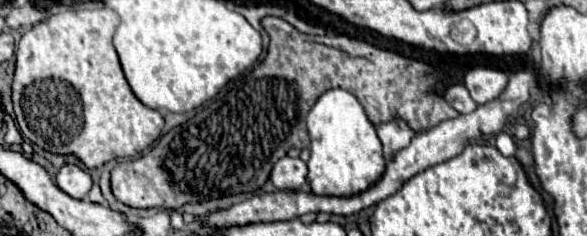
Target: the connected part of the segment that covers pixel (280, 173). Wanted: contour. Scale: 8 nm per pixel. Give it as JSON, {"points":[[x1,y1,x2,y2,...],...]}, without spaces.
{"points":[[281,158,271,172,271,182,279,190,299,190,307,182,307,164,301,158]]}

